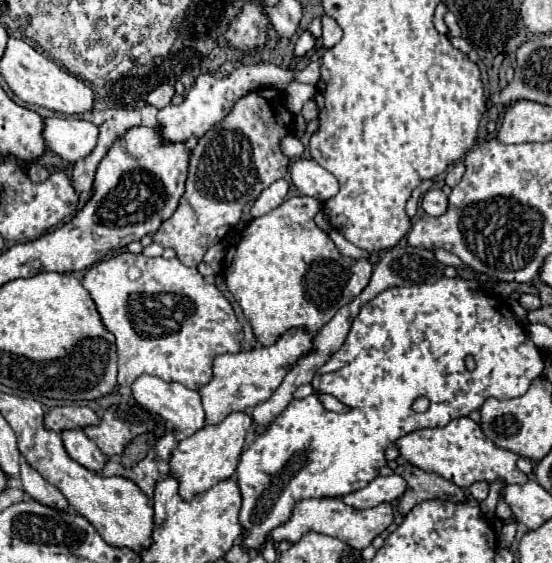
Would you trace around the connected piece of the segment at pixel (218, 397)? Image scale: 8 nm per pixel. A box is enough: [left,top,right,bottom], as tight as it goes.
[200,327,314,425]

